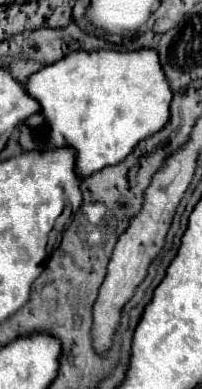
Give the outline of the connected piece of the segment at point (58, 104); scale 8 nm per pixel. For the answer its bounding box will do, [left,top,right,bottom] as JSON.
[16,49,172,177]

